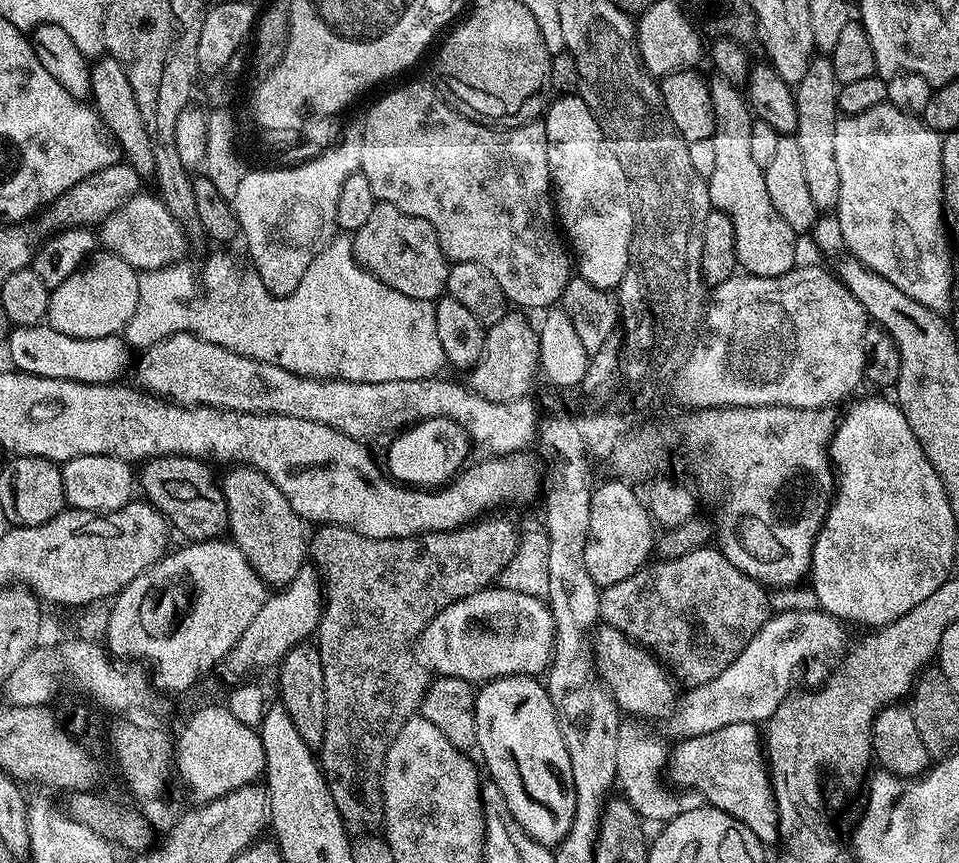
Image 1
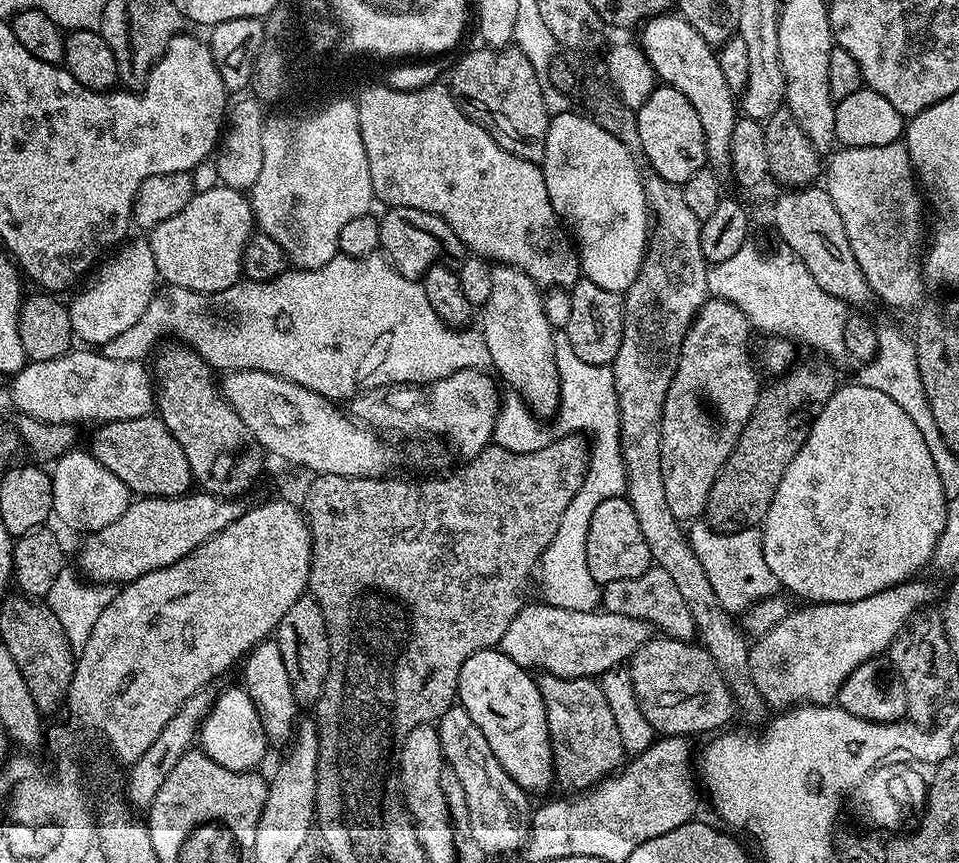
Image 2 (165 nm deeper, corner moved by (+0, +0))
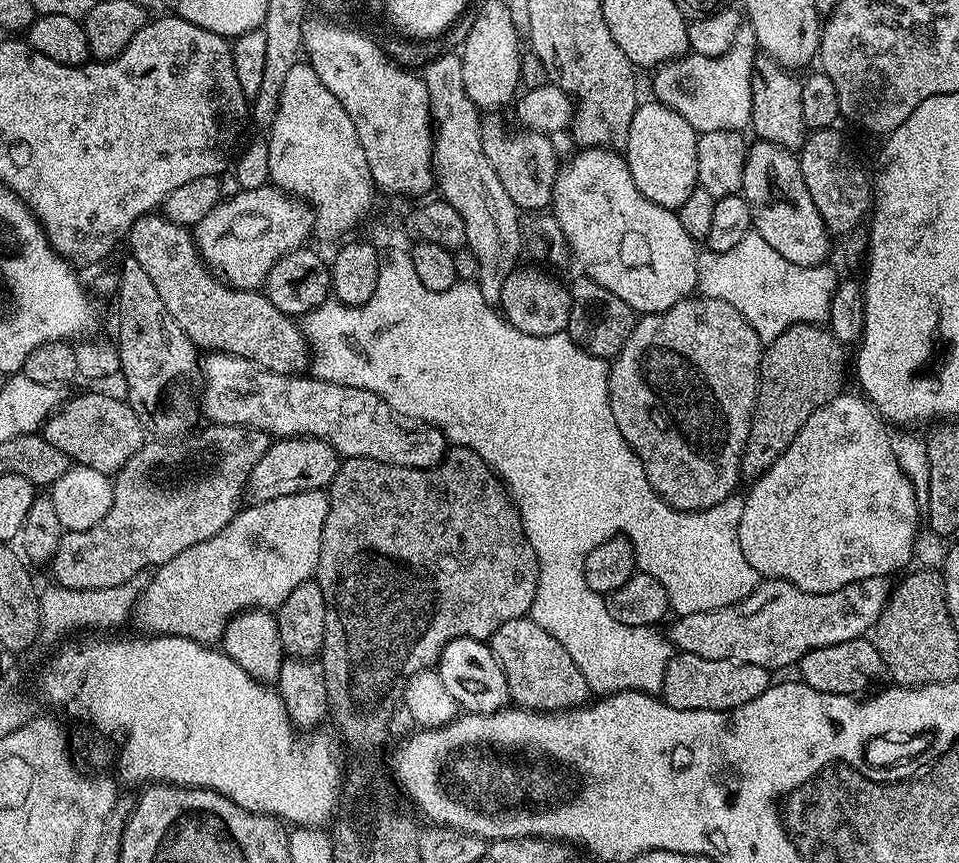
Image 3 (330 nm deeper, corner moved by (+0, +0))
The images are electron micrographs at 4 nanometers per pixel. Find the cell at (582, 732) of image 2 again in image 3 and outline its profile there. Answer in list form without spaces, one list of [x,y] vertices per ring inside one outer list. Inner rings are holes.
[[[514,618],[498,626],[490,638],[490,647],[502,666],[502,674],[506,674],[508,695],[513,705],[533,712],[554,712],[589,703],[590,691],[586,678],[582,678],[582,670],[574,666],[574,658],[566,654],[562,642],[546,634],[538,622]]]

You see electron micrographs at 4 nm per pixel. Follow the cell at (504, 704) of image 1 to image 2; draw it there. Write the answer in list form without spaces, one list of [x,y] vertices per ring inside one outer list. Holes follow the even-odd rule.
[[[484,648],[480,652],[470,654],[466,662],[462,662],[462,670],[458,674],[458,704],[459,707],[474,718],[474,726],[486,734],[486,742],[490,742],[490,750],[494,750],[494,758],[502,762],[506,774],[514,778],[514,782],[525,793],[544,792],[554,784],[554,769],[552,766],[552,743],[548,737],[546,726],[546,706],[542,702],[540,685],[534,679],[529,669],[518,666],[507,654],[496,648]]]

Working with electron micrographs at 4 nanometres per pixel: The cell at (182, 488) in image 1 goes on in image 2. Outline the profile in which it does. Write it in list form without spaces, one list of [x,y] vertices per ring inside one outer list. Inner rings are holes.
[[[149,414],[129,420],[109,420],[101,423],[92,436],[90,451],[106,470],[118,474],[129,493],[140,498],[149,496],[182,496],[193,487],[190,462],[182,454],[182,446],[166,430],[159,415]]]

